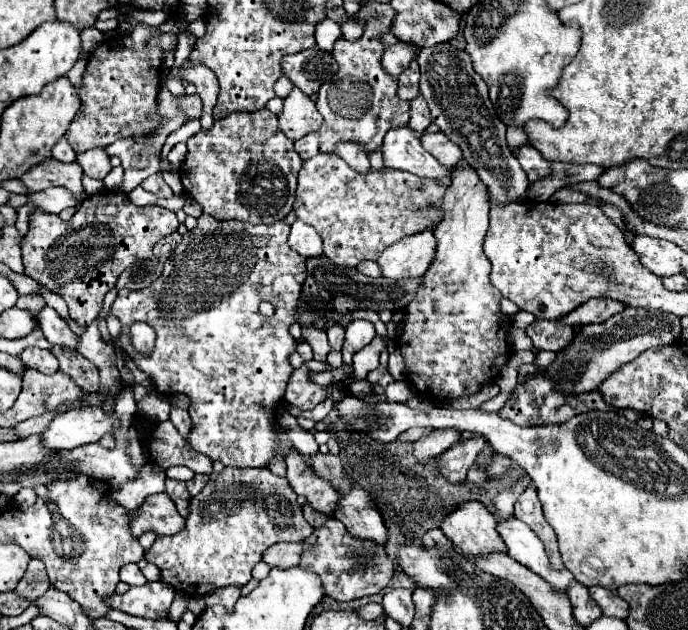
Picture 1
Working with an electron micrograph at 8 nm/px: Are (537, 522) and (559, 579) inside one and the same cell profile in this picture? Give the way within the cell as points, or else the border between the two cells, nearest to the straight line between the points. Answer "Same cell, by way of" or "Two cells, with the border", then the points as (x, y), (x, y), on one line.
Two cells, with the border (514, 516), (523, 521), (523, 523), (527, 523), (537, 534), (537, 537), (541, 539), (552, 568), (556, 570), (564, 568)

